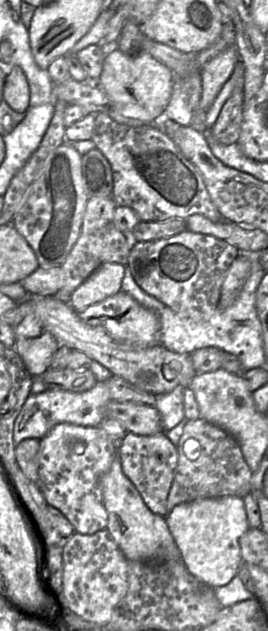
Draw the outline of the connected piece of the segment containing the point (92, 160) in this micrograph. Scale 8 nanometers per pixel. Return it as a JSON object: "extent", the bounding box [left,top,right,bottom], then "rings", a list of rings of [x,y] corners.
{"extent":[82,148,113,197],"rings":[[[97,148],[82,155],[82,176],[89,197],[111,197],[113,175],[109,161]]]}

